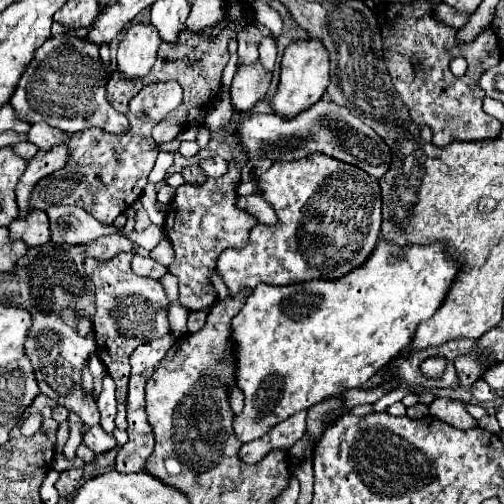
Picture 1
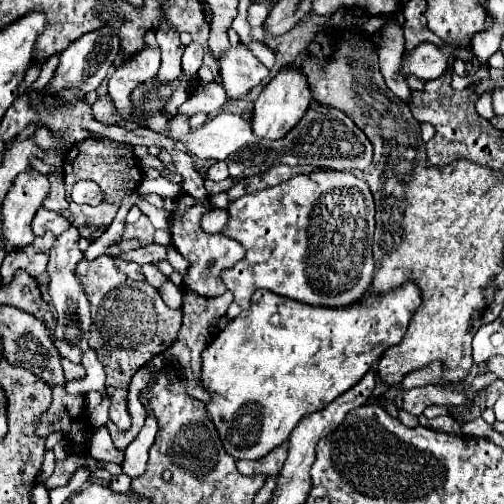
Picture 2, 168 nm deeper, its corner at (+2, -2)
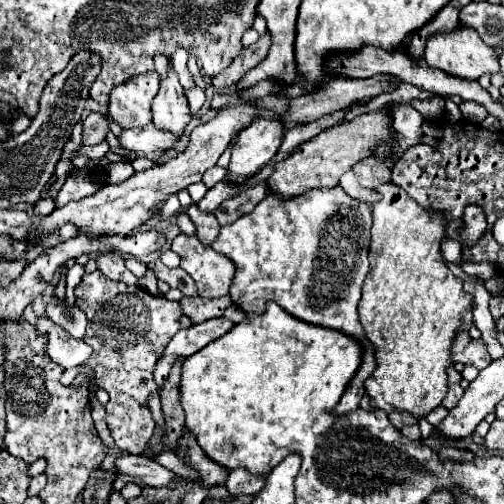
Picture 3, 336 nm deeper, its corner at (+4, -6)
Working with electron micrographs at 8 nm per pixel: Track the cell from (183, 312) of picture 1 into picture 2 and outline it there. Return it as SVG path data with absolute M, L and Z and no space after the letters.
M164 283L158 291L160 291L164 303L168 303L168 307L180 309L180 303L182 303L182 289L180 287L176 287L174 283Z

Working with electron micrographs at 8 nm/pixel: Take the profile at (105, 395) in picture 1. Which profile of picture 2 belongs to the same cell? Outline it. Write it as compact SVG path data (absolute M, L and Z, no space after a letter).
M92 349L84 353L82 365L86 369L86 375L70 381L66 385L66 391L71 395L98 391L98 393L102 393L102 397L106 397L106 373L104 373L102 363L96 359L96 353Z

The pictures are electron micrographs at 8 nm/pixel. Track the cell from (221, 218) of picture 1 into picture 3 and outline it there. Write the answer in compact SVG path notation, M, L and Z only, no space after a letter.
M178 235L172 243L172 251L180 255L180 267L194 279L200 297L228 295L228 287L234 275L234 263L224 255L218 255L212 247L204 247L196 237Z

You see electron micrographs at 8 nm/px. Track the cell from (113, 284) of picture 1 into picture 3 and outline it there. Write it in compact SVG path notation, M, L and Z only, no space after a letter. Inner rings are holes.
M100 271L84 275L74 293L78 307L88 317L84 343L94 349L86 365L94 369L96 385L110 395L110 401L106 403L108 429L114 437L114 443L122 451L140 455L156 427L148 407L148 397L160 391L152 379L154 365L164 353L172 335L182 327L190 327L192 323L182 313L180 303L154 297L138 285L130 287L120 281L110 281ZM134 327L150 327L150 333L138 333Z

